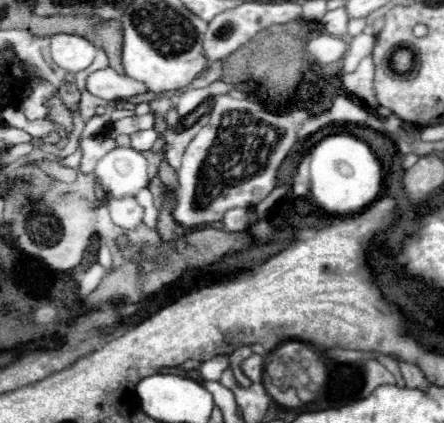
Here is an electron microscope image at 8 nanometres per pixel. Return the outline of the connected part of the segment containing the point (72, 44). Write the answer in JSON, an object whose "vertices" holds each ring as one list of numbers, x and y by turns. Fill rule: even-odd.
{"vertices":[[55,34,51,36,51,56,57,66,67,72,81,72,85,70,97,54,95,44,81,36,73,34]]}

